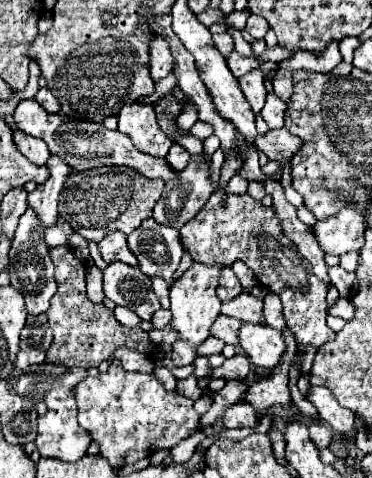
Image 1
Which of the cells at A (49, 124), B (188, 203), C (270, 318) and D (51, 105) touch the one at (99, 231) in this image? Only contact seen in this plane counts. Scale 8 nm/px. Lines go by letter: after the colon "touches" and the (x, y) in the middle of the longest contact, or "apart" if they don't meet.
A: touches (126, 169)
B: touches (157, 199)
C: apart
D: apart

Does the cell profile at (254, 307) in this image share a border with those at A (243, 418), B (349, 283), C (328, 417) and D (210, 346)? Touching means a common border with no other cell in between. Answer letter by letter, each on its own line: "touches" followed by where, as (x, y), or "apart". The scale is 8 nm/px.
A: apart
B: apart
C: apart
D: apart

